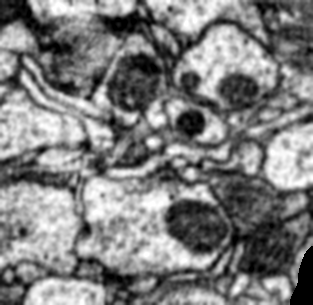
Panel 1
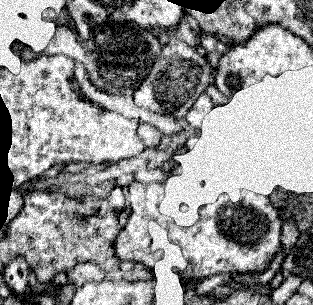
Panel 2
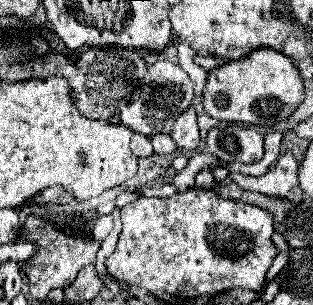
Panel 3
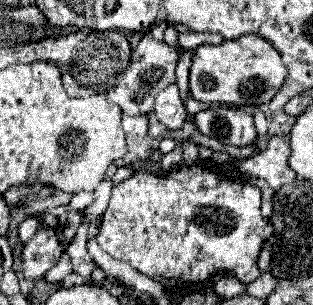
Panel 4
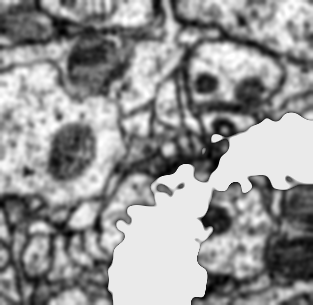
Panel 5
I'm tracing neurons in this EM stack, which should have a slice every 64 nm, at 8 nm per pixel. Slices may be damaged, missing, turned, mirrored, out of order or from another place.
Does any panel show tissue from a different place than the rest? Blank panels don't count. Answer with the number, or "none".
none

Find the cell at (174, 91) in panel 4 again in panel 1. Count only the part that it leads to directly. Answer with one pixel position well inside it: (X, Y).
(158, 120)

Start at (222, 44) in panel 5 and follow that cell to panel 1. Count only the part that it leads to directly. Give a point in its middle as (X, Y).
(230, 69)

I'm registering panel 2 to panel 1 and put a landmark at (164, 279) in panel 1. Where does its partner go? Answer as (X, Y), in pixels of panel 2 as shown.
(214, 280)

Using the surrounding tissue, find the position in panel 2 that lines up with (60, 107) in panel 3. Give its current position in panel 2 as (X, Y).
(70, 86)

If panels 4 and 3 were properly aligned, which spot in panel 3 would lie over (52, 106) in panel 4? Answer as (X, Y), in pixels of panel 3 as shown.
(64, 124)

